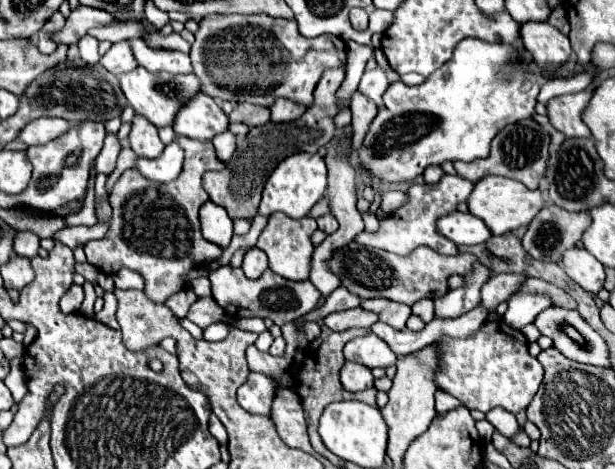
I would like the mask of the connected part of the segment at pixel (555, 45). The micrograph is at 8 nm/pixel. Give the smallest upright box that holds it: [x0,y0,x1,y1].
[521,22,571,70]

